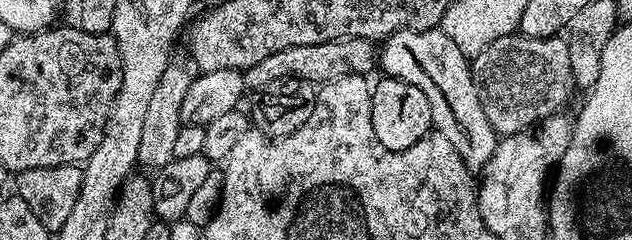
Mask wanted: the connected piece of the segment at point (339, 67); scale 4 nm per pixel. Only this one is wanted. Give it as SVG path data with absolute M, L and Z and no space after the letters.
M348 36L345 40L320 42L312 46L292 46L288 50L268 54L264 62L256 62L256 66L245 69L244 79L247 89L250 90L257 90L268 82L285 76L295 76L301 80L308 80L315 86L321 86L336 78L366 76L373 68L376 68L375 45L371 41L362 40L359 36Z

